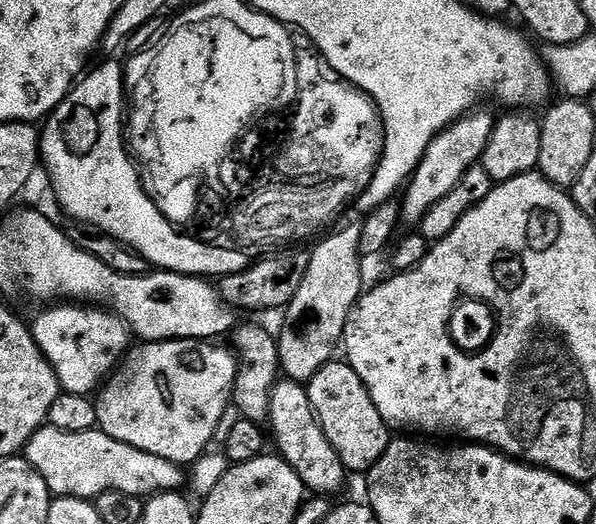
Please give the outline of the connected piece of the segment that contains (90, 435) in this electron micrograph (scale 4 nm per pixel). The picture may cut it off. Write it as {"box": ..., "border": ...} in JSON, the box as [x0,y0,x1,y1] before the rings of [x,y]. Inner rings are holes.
{"box":[23,424,155,499],"border":[[[46,424],[25,445],[23,456],[39,471],[53,497],[95,499],[107,491],[127,491],[127,495],[148,499],[155,492],[154,486],[149,486],[149,453],[111,439],[111,435],[102,433],[100,428],[72,433]]]}

